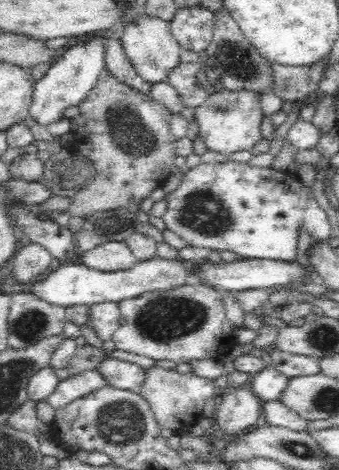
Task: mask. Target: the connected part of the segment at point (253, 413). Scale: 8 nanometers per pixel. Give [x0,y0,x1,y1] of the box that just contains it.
[213,388,261,436]

